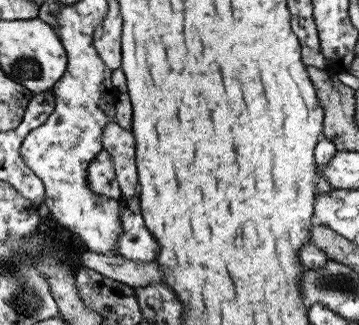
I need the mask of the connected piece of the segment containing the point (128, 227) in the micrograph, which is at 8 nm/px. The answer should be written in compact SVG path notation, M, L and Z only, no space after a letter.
M137 197L119 198L121 229L116 248L118 254L133 262L151 262L159 254L159 243L153 238L141 217L140 200Z

